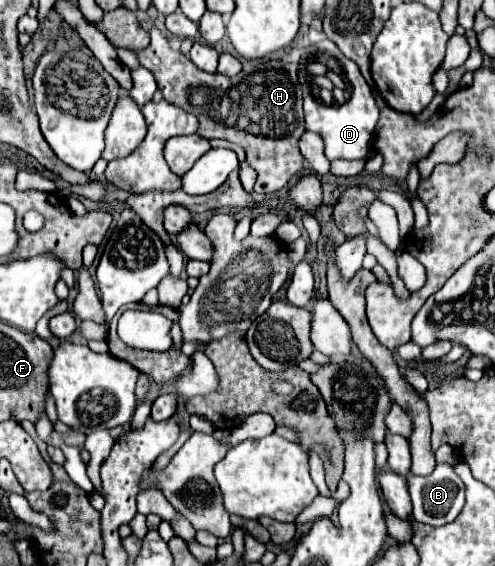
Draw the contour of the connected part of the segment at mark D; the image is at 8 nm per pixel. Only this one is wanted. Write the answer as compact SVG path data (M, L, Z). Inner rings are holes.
M322 40L306 48L300 66L298 80L304 94L306 130L322 136L326 146L326 158L336 160L358 160L364 158L374 142L374 128L378 122L378 106L372 96L368 82L362 78L356 62L346 58L332 40ZM318 76L328 76L334 84L332 90L318 86Z

